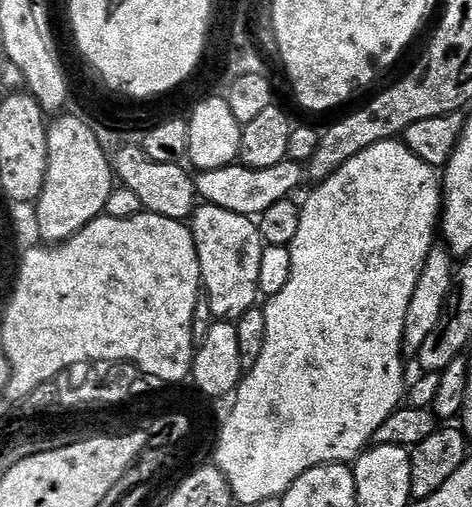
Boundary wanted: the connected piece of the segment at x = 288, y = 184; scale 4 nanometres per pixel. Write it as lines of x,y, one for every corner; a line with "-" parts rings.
285,161
272,168
248,168
241,164
200,170
194,174
194,183
198,189
198,197
203,203
220,208
228,208
228,212
240,212
257,216
264,208
272,208
276,200
291,197
294,189
304,182
304,166
301,162

